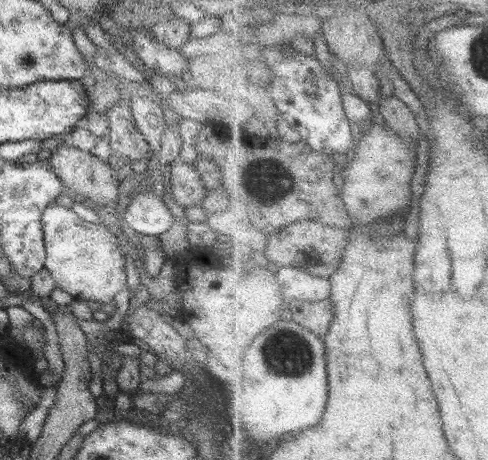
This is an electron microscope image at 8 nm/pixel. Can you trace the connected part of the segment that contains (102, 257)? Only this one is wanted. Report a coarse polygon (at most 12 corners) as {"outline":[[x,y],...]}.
{"outline":[[49,203],[41,218],[56,287],[113,303],[127,287],[118,237]]}

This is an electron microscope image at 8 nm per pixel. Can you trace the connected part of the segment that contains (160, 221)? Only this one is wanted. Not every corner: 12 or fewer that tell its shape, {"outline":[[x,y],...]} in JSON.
{"outline":[[149,190],[131,197],[128,232],[153,237],[175,217]]}

